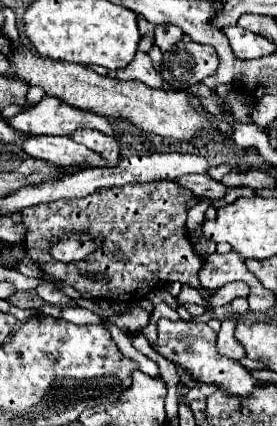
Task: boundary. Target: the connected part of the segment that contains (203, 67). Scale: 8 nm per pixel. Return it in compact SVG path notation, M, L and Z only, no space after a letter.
M180 40L162 54L162 80L172 88L190 88L210 76L216 62L218 56L212 46Z

